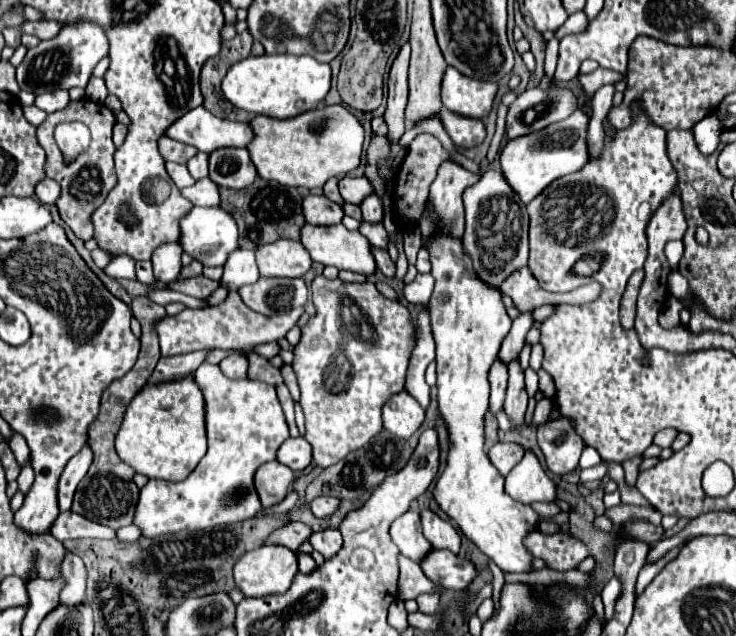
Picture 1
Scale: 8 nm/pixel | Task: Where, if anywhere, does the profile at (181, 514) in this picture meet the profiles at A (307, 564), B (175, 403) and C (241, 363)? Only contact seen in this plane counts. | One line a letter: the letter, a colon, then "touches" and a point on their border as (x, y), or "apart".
A: apart
B: touches (206, 438)
C: touches (230, 377)

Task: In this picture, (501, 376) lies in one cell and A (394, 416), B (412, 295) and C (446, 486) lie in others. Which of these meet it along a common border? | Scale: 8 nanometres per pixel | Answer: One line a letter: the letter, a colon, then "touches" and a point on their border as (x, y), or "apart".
A: apart
B: apart
C: touches (489, 382)

